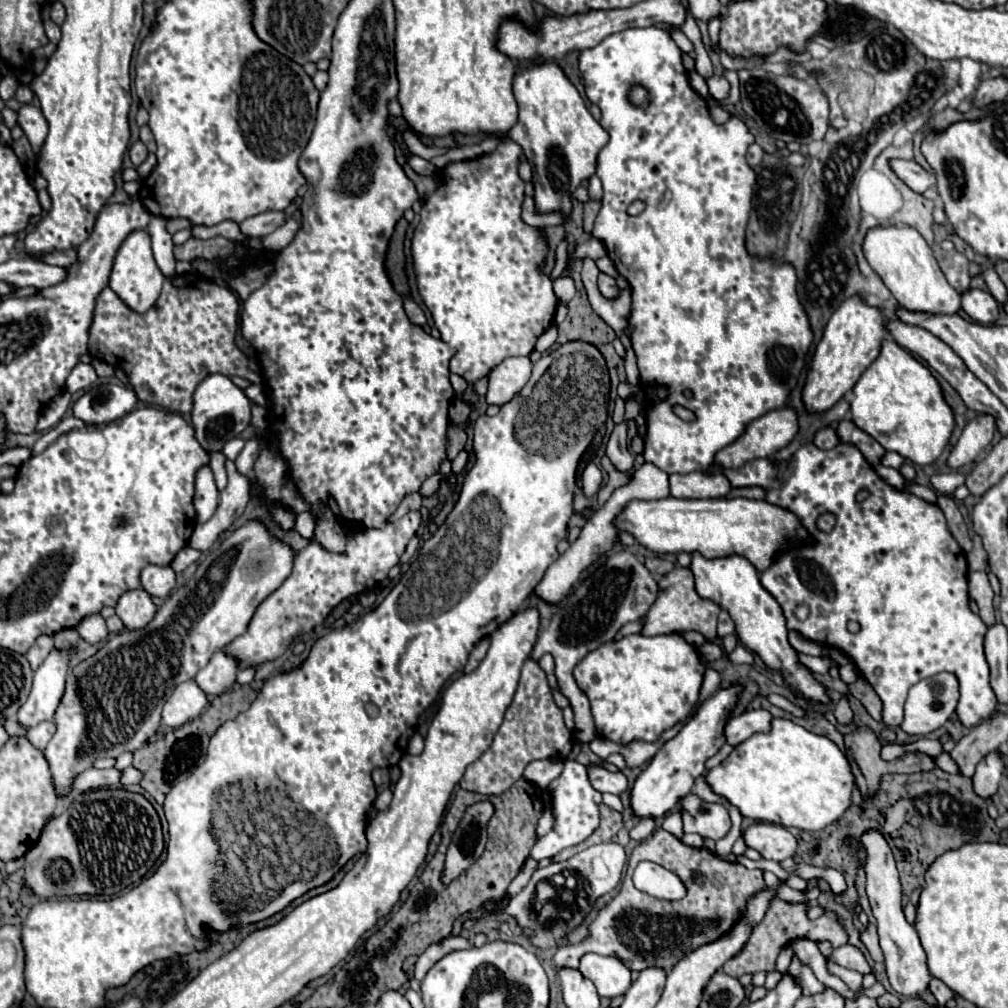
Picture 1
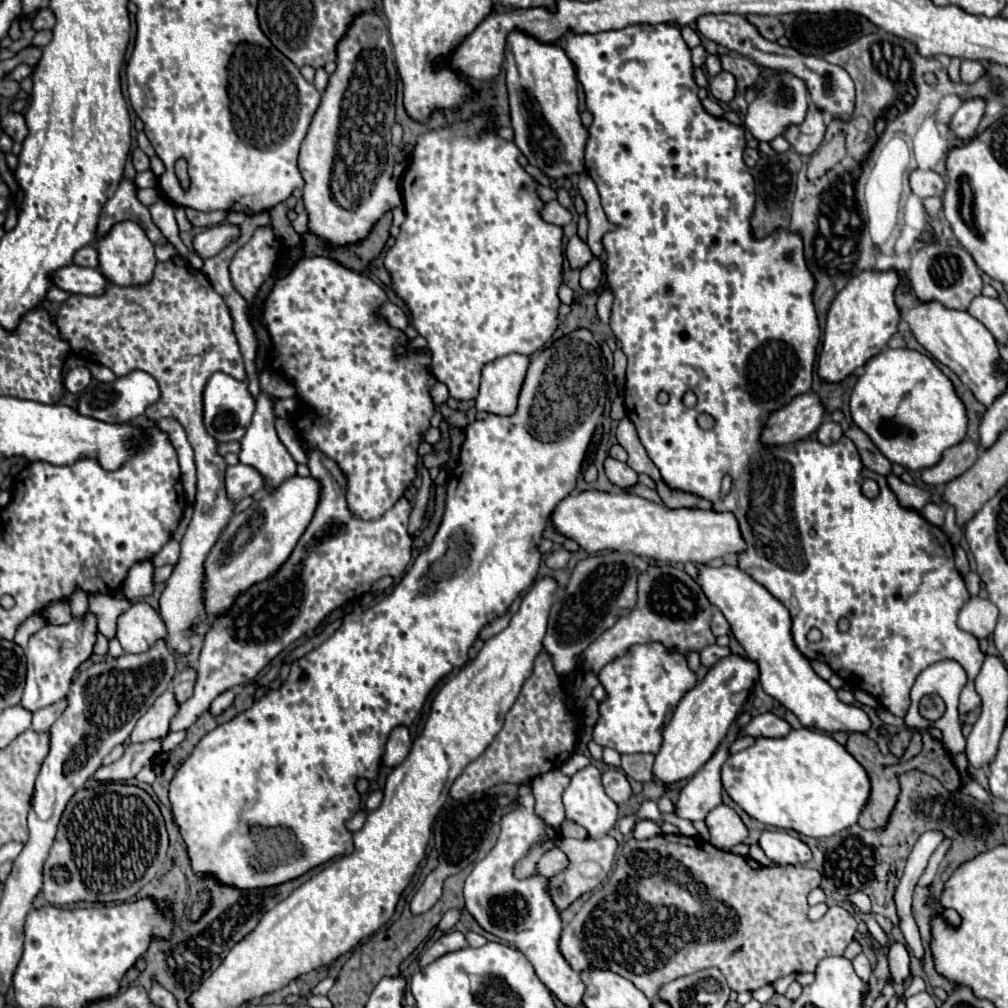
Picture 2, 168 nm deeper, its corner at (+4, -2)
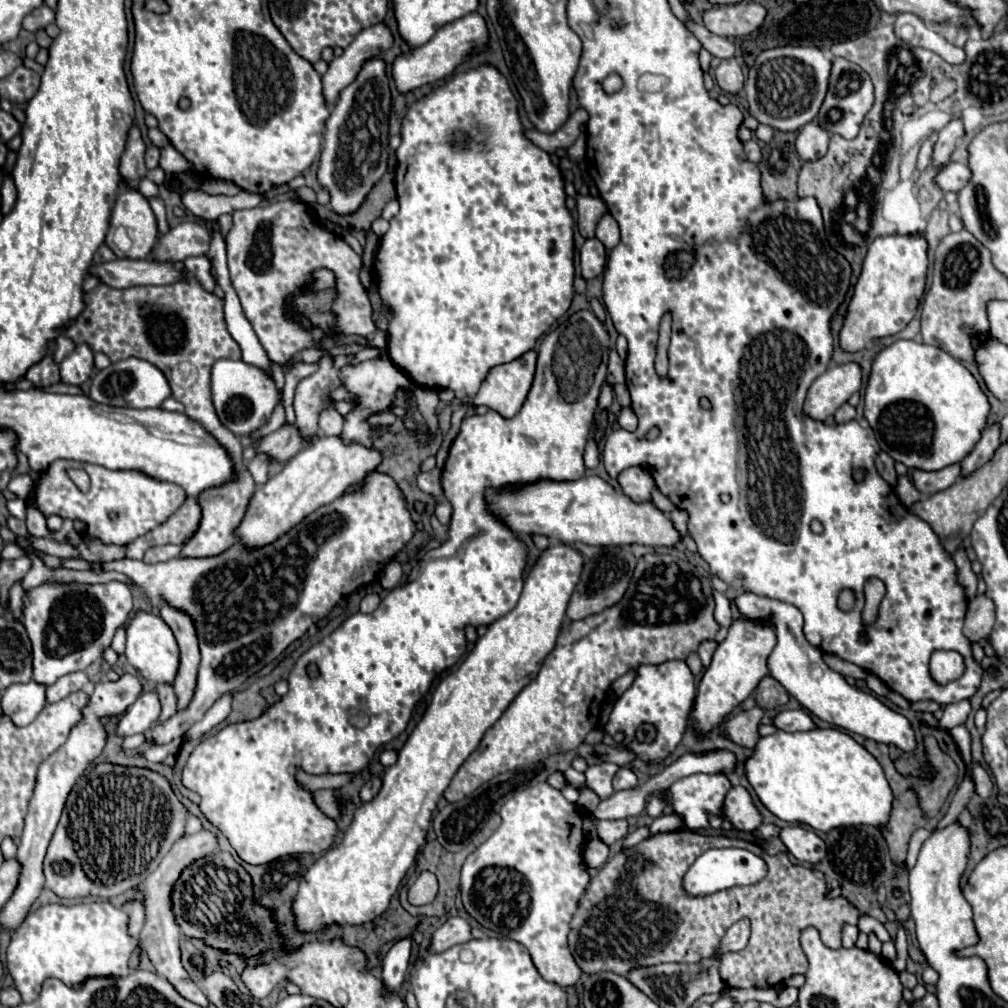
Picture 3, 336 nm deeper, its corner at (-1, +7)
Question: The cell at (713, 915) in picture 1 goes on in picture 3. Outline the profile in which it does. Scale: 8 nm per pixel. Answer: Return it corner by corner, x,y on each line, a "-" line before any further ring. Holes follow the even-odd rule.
676,830
676,832
662,832
648,836
640,844
620,850
614,854
612,860
604,864
604,868
590,880
590,886
586,888
584,896
580,898
578,910
572,918
572,930
568,934
568,944
572,950
572,956
576,964
582,968
582,972
616,972
626,976
634,968
644,966
656,966
664,962
700,962
702,958
708,958
714,954
716,946
720,944
726,930
738,922
742,916
750,920
752,924
752,936
744,950
734,954
724,954
722,958
722,980
732,988
768,988
774,986
794,974
804,974
808,970
806,954
800,946
800,932
806,928
816,928
820,932
820,940
828,948
840,948
842,946
842,928
844,924
858,924
860,912
858,908
846,900
840,898
824,898
826,894
826,882
824,874
812,866
792,864
786,852
770,856
766,854
758,844
738,840
738,838
726,838
726,836
706,836
690,830
-
710,848
746,848
760,856
766,866
768,874
764,880
752,884
752,886
738,886
738,888
726,888
714,894
706,896
690,896
682,880
688,872
688,868
694,864
694,860

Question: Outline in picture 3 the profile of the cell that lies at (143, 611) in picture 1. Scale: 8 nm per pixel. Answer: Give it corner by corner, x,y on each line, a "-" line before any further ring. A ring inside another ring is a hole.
138,612
130,620
126,628
126,658
128,662
142,674
148,682
172,682
178,668
178,644
174,632
168,624
152,614
152,612

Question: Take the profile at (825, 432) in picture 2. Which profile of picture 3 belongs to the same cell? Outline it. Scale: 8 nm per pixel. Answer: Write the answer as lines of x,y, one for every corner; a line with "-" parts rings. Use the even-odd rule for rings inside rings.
844,404
836,410
834,420
836,420
836,424
844,424
844,422
850,422
854,416
856,416
856,410
850,404

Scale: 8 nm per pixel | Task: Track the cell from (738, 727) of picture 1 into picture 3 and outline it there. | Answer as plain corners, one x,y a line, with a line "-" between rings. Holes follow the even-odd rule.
784,710
772,718
772,726
784,732
798,732
798,730
812,730
814,722
804,710

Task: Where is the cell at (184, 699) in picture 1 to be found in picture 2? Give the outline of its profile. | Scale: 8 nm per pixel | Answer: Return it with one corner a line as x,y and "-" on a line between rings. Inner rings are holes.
171,691
159,695
151,705
151,709
147,709
147,713
135,723
135,729
131,731
131,737
129,737
131,743
145,743
167,735
169,721
177,713
177,709
179,705

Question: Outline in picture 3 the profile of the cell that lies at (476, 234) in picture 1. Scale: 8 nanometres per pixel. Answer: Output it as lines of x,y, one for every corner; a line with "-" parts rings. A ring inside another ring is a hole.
480,66
464,74
456,74
446,86
438,88
430,96
418,100
410,106
402,120
402,144
396,150
398,170
396,170
396,194
400,202
400,212
390,220
390,230
382,236
374,270
380,286
380,294
388,308
394,310
394,318
388,324
388,354
396,366
400,366
410,378
422,388
450,388
460,400
474,398
480,382
484,380
488,368
504,364
532,350
536,340
546,334
552,324
564,316
570,308
574,296
574,232
572,216
564,204
566,192
560,170
550,162
550,156
534,146
522,134
522,124
518,116
518,104
508,88
506,78
492,66

